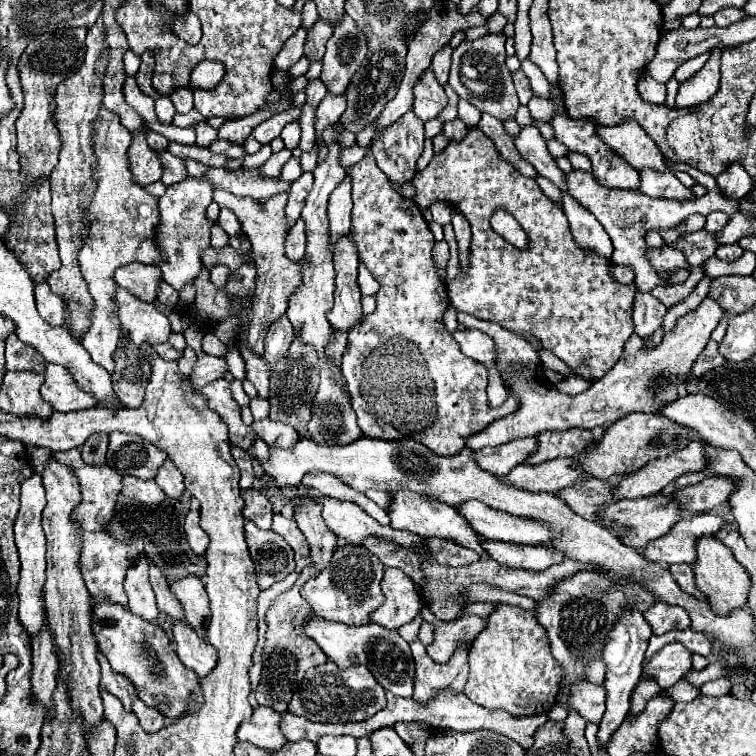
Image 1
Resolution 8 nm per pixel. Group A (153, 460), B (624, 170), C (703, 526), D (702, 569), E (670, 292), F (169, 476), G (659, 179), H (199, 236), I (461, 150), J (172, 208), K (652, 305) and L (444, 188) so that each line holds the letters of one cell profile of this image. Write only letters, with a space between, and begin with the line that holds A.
A
B
C
D
E
F
G
H J
I L
K

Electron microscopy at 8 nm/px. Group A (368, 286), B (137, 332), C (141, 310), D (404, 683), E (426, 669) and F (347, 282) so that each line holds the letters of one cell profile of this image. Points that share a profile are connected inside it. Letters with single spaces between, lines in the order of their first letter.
A
B C
D
E
F

